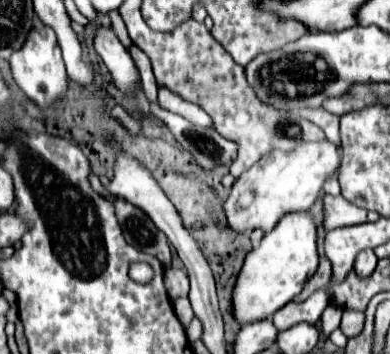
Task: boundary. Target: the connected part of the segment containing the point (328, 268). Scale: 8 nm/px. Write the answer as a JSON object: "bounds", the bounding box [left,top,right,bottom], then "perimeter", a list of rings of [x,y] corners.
{"bounds":[295,256,332,301],"perimeter":[[[326,256],[319,257],[319,265],[317,273],[305,283],[303,291],[295,297],[295,301],[305,301],[315,289],[321,289],[321,287],[327,287],[332,277],[332,265]]]}

